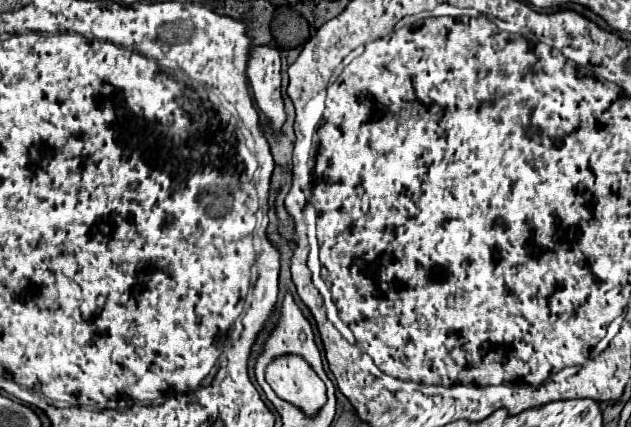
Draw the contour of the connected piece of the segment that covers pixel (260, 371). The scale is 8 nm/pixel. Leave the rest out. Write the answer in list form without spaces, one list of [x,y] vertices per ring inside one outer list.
[[[290,294],[284,296],[282,314],[280,314],[280,318],[278,318],[278,324],[276,324],[276,328],[274,328],[270,340],[266,342],[264,354],[262,354],[262,356],[258,358],[258,362],[256,362],[256,380],[258,380],[258,384],[262,386],[262,390],[264,390],[264,394],[266,394],[268,400],[274,398],[274,392],[272,392],[272,388],[270,388],[270,386],[266,384],[266,380],[264,380],[266,366],[268,366],[270,360],[274,360],[274,358],[278,358],[278,356],[286,356],[286,354],[298,354],[298,356],[302,356],[304,360],[308,360],[308,364],[312,366],[312,370],[318,370],[318,374],[322,374],[322,382],[324,382],[326,388],[328,388],[328,406],[332,406],[332,404],[334,404],[334,384],[330,382],[330,378],[326,376],[326,372],[324,372],[324,368],[322,368],[322,358],[320,358],[318,348],[316,348],[316,342],[314,342],[314,334],[312,334],[310,322],[302,316],[300,308],[296,306],[296,302],[294,302],[294,298],[292,298]]]

